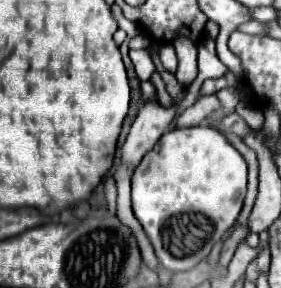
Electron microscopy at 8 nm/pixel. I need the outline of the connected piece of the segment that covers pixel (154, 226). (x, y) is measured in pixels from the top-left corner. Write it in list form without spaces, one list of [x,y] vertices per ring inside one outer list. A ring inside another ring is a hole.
[[[210,126],[174,128],[142,158],[132,176],[132,210],[150,238],[162,266],[172,272],[190,270],[206,260],[212,246],[236,222],[246,196],[246,162],[222,132]]]

